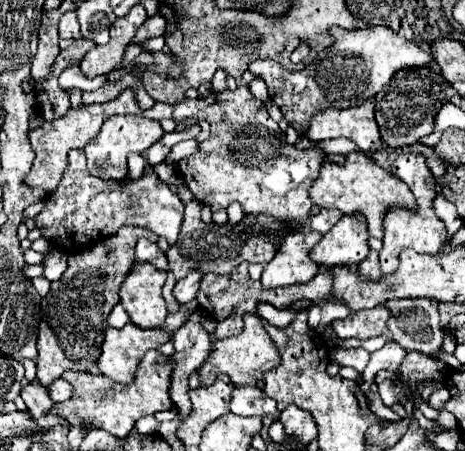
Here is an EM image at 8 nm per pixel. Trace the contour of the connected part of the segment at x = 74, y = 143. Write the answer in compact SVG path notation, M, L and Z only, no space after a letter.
M125 90L121 92L117 98L105 102L105 104L91 104L91 106L81 106L81 108L69 108L69 112L61 118L55 118L51 122L45 122L43 128L39 130L33 130L31 132L31 148L35 152L35 162L31 166L31 172L25 176L25 184L35 188L43 188L47 192L53 192L67 168L67 154L69 150L73 148L83 148L89 140L93 140L99 130L101 130L101 124L109 118L109 116L115 116L115 114L141 114L141 116L147 116L147 118L153 118L153 120L163 120L163 118L171 118L171 106L169 104L163 104L163 102L155 102L155 106L147 112L141 112L141 108L137 106L135 98L133 98L133 92L131 90Z

